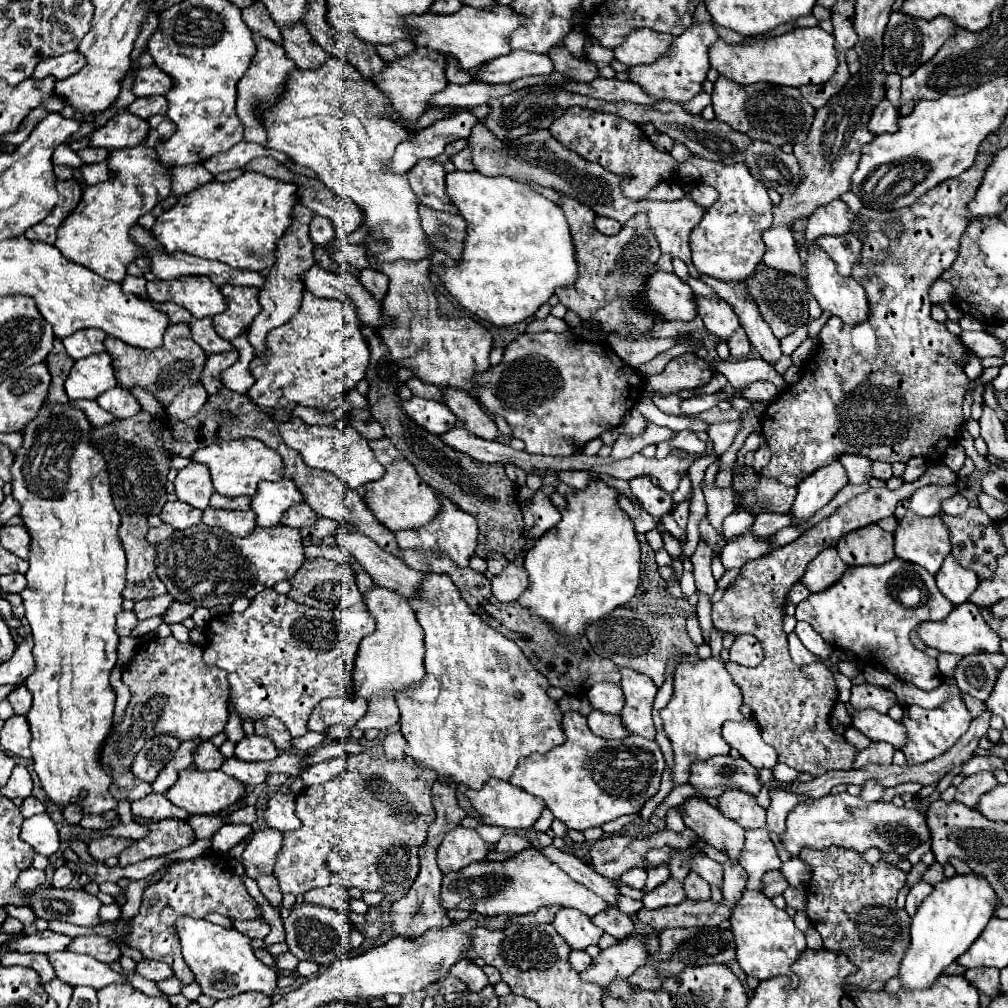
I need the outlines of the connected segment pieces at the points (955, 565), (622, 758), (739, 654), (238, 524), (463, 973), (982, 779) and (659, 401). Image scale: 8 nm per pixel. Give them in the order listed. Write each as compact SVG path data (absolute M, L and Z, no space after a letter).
M952 553L944 559L940 571L936 573L936 583L938 589L948 597L954 605L960 605L968 601L968 597L976 591L978 587L978 575L972 569L962 567Z
M566 711L562 719L566 741L546 755L522 757L510 777L514 787L540 797L556 819L570 829L584 831L622 815L640 813L644 803L656 795L664 771L664 757L656 741L640 735L626 739L600 739L590 733L586 717Z
M738 635L730 647L730 661L744 667L756 667L762 661L762 657L762 645L752 635Z
M206 507L202 521L210 527L220 527L230 535L246 537L256 527L256 515L252 509L248 511L228 511L228 509L212 509Z
M466 959L458 961L456 965L452 965L450 973L454 977L458 977L462 983L466 983L472 993L478 993L480 989L484 989L488 985L488 977L474 961L466 961Z
M982 771L982 773L970 775L970 777L966 777L966 779L958 785L956 801L964 803L966 807L976 809L978 799L980 799L984 793L988 793L990 789L994 789L996 785L998 785L998 781L996 781L996 777L994 777L990 771Z
M668 395L668 397L652 397L652 401L654 401L654 405L660 409L660 411L664 411L666 415L676 415L676 417L686 417L684 413L682 413L682 409L680 409L680 405L678 405L678 395Z

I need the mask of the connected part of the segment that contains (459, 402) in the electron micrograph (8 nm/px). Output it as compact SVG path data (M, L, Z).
M446 387L442 389L444 395L444 405L448 405L448 409L458 417L458 421L476 437L482 439L490 439L494 441L498 435L496 423L494 419L480 409L478 401L464 389L454 389L454 387Z

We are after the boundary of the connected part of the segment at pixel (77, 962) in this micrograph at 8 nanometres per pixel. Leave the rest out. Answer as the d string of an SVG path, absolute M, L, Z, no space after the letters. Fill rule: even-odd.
M54 951L46 955L58 979L68 985L88 985L102 989L112 983L124 983L122 977L110 969L108 963L100 963L90 955L78 955L72 951Z

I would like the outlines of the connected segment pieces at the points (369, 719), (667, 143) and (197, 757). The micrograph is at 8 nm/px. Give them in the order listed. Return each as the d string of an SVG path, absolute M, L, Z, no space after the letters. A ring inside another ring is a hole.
M392 697L372 699L372 701L368 701L366 717L362 717L356 727L362 729L362 731L372 729L372 727L384 731L384 729L396 725L396 723L398 723L398 717L400 717L398 705L396 705L396 701L394 701Z
M664 134L652 135L649 137L649 140L659 151L671 152L674 145L674 141Z
M204 741L196 747L194 753L194 765L202 771L212 771L212 769L220 769L224 763L224 755L220 753L218 747L214 747L210 741Z

